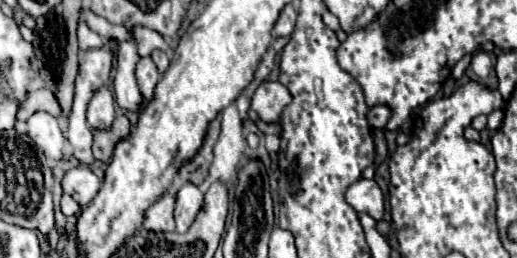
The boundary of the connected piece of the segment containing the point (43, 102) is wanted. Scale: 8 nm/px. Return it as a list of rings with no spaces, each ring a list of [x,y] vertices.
[[[38,89],[38,91],[32,91],[28,95],[28,99],[20,105],[18,109],[18,121],[26,121],[32,113],[36,111],[48,111],[50,115],[54,117],[62,117],[62,109],[60,109],[60,103],[56,101],[56,95],[50,91],[50,89]]]

